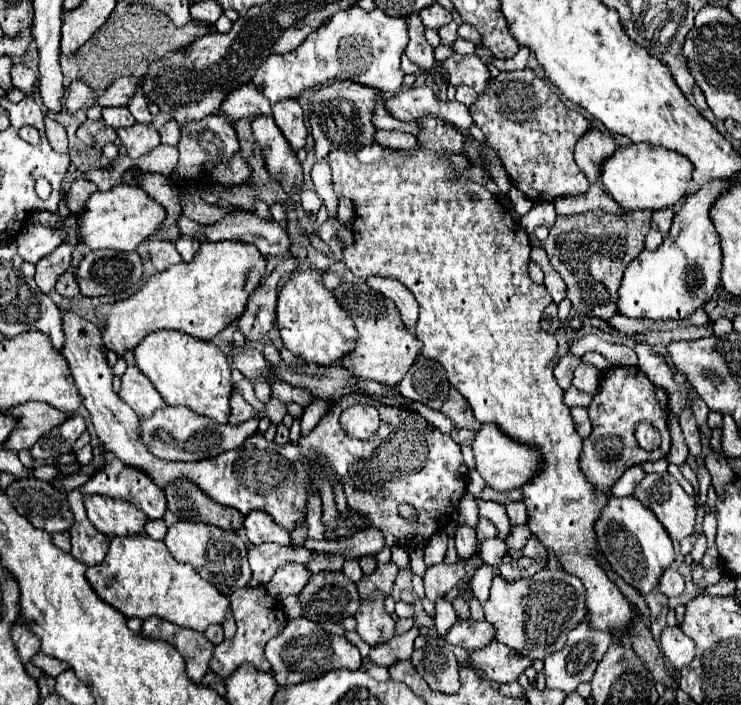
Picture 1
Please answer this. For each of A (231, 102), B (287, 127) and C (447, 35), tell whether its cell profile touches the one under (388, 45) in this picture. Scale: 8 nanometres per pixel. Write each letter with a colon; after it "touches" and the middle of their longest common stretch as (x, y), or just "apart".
A: touches (266, 98)
B: touches (282, 99)
C: apart

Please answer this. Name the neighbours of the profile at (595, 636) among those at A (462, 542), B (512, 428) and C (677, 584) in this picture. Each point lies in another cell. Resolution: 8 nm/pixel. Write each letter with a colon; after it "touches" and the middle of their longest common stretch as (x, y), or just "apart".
A: apart
B: touches (599, 628)
C: apart

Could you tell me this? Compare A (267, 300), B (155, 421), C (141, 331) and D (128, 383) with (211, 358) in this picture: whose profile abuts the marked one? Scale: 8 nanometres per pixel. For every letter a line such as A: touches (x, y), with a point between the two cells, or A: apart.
A: apart
B: touches (197, 414)
C: touches (170, 329)
D: touches (152, 384)

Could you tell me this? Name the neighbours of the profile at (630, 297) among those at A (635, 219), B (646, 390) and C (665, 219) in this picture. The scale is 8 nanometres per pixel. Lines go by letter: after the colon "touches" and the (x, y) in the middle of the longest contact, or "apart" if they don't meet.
A: touches (622, 278)
B: apart
C: touches (670, 225)

